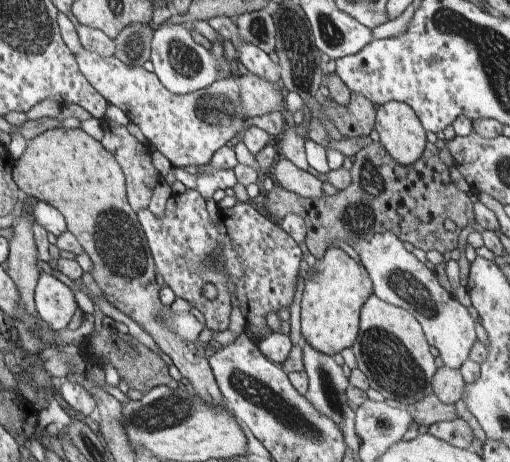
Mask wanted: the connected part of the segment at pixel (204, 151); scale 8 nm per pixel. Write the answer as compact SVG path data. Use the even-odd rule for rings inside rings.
M84 50L77 54L77 63L85 73L85 77L94 85L109 104L114 104L126 113L131 122L137 124L149 144L154 144L174 167L186 168L208 164L213 154L228 144L228 140L235 141L238 133L243 130L247 116L243 112L241 87L238 74L230 74L223 79L214 81L210 86L188 94L177 95L161 83L155 72L149 72L143 65L126 64L114 57L103 57L98 53Z

